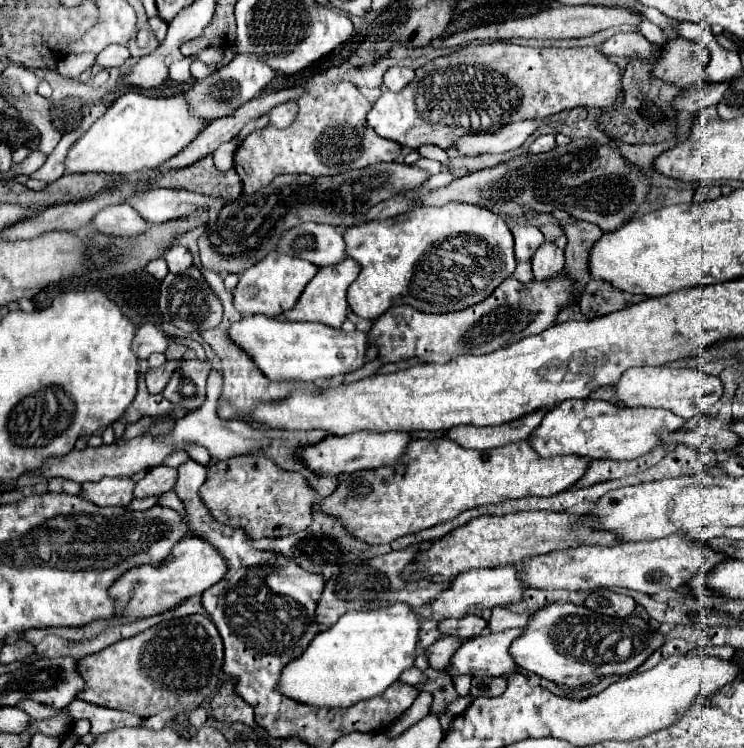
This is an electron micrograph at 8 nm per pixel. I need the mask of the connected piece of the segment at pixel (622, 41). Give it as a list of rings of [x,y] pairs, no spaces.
[[[616,33],[614,37],[606,39],[600,47],[604,55],[620,55],[620,57],[640,57],[646,59],[650,55],[652,43],[644,39],[640,33]]]

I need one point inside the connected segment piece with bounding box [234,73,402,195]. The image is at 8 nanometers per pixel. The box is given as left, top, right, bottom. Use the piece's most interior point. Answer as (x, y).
(329, 136)

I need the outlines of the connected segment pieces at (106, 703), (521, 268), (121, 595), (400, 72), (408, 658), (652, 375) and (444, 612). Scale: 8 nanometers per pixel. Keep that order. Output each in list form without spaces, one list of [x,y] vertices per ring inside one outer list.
[[[188,615],[146,629],[140,635],[80,659],[86,689],[78,695],[94,705],[152,717],[162,709],[190,711],[212,695],[224,663],[224,645],[218,629],[206,615]]]
[[[518,261],[516,271],[514,271],[514,277],[516,277],[518,281],[522,281],[522,283],[530,281],[530,279],[532,279],[532,269],[530,269],[530,263],[526,263],[526,261]]]
[[[192,535],[186,537],[184,543],[178,543],[178,547],[174,547],[166,563],[134,567],[134,571],[122,575],[122,579],[118,579],[118,583],[114,583],[114,587],[110,589],[110,595],[118,599],[118,615],[150,617],[172,609],[190,595],[202,595],[208,587],[224,579],[226,573],[228,573],[228,563],[220,555],[220,551],[210,541]]]
[[[390,67],[384,73],[384,85],[390,91],[400,91],[414,79],[414,69],[410,67]]]
[[[394,603],[392,607],[376,611],[350,611],[342,615],[336,625],[318,633],[308,651],[304,651],[298,659],[294,659],[294,663],[290,663],[290,667],[286,667],[286,671],[282,671],[282,691],[300,703],[318,707],[348,707],[358,701],[372,699],[396,683],[406,669],[414,667],[418,637],[420,617],[408,603]]]
[[[634,367],[622,373],[620,381],[614,385],[616,401],[624,407],[662,407],[692,419],[712,407],[724,393],[720,377],[706,375],[696,369],[672,369],[672,367]]]
[[[500,565],[494,569],[474,569],[458,575],[450,587],[424,609],[416,609],[422,619],[434,617],[434,619],[446,619],[446,617],[462,617],[470,613],[478,613],[482,609],[492,609],[498,605],[514,605],[524,599],[524,591],[528,587],[522,583],[522,573],[516,565]]]

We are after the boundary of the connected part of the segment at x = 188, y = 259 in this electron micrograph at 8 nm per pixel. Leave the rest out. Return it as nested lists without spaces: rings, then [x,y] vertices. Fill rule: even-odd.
[[[170,247],[166,251],[164,259],[166,259],[168,269],[172,273],[182,273],[192,265],[192,255],[190,255],[190,251],[186,247]]]

